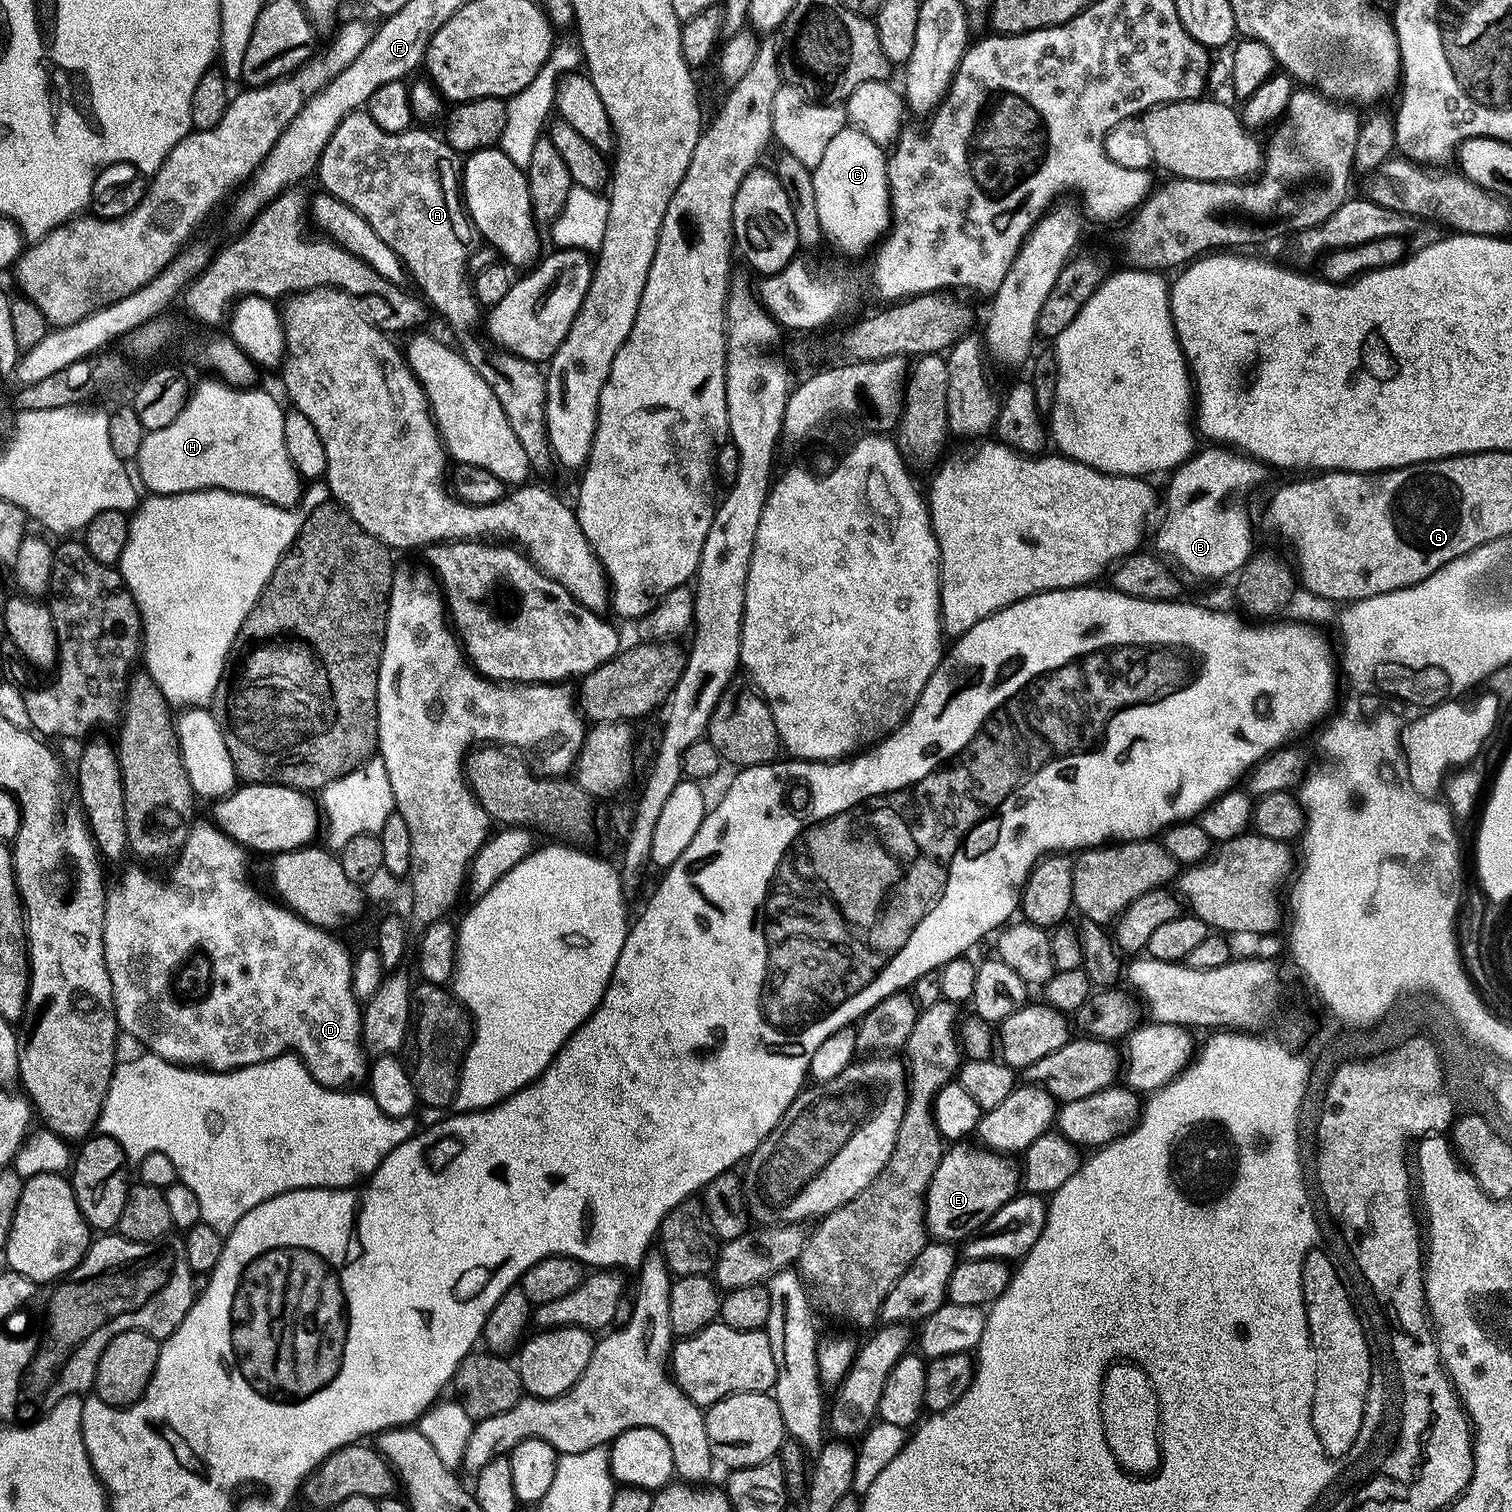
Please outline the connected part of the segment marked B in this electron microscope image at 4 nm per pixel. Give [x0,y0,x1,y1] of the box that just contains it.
[1155,446,1269,580]

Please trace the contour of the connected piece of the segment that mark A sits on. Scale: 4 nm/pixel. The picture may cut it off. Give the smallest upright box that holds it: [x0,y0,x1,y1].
[318,110,554,473]

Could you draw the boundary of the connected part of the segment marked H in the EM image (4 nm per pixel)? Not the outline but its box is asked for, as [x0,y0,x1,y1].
[138,378,302,509]

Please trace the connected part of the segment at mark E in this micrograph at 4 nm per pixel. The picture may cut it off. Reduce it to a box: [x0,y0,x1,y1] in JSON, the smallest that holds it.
[924,1142,1022,1245]

